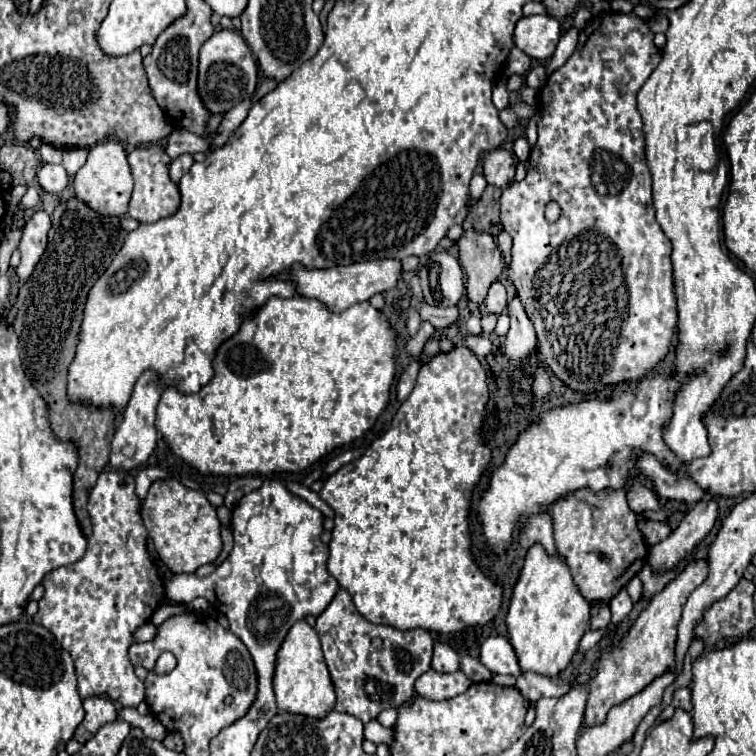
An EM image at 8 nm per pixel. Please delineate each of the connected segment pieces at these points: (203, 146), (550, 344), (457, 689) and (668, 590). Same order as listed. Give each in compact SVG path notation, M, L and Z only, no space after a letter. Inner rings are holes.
M174 130L170 134L170 140L166 144L166 152L170 158L176 158L184 152L188 154L196 154L196 152L208 152L208 140L198 136L198 134L192 134L188 130Z
M610 12L600 18L592 18L584 30L580 30L580 42L574 54L566 60L564 66L554 70L546 84L540 90L538 108L540 108L540 120L538 120L538 142L534 150L530 152L530 168L524 180L512 184L508 190L502 192L502 204L500 204L500 220L504 224L504 230L512 236L512 264L510 264L510 280L514 282L518 290L518 298L522 300L522 306L526 308L526 314L530 316L536 336L538 336L538 350L544 356L548 368L554 372L556 378L560 378L568 388L590 394L600 392L606 386L614 386L628 380L640 380L648 376L668 354L678 312L676 312L676 296L674 296L674 280L672 280L672 262L670 252L672 244L664 236L662 228L658 226L654 218L654 206L652 206L652 178L650 170L646 166L644 156L644 134L642 134L642 118L636 108L636 94L646 82L646 78L652 74L652 70L660 64L662 52L654 46L654 32L648 26L648 20L642 20L634 12L620 14ZM556 200L562 208L560 218L554 224L548 224L544 218L544 206L546 202Z
M430 668L426 674L422 674L416 680L416 694L422 698L430 698L430 700L446 700L446 698L454 698L466 692L470 684L472 682L466 678L462 670L440 674Z
M692 560L686 564L678 576L664 586L660 594L656 594L650 604L638 614L632 622L628 634L618 642L616 648L602 654L596 674L590 684L590 696L586 704L586 724L596 726L606 720L606 714L612 706L622 704L634 694L642 692L654 678L666 674L676 668L676 630L682 618L682 608L690 596L690 592L700 586L708 576L708 560Z

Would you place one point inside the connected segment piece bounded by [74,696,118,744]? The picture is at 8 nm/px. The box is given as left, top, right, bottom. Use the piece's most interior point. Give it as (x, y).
(99, 710)

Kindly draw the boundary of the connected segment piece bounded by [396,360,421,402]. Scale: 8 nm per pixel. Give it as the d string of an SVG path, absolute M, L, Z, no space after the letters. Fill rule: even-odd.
M414 360L398 377L396 395L400 402L406 400L413 390L420 368L420 362Z

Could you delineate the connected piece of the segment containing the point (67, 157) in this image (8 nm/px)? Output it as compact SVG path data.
M64 148L62 154L64 154L62 166L66 168L66 172L68 172L70 176L74 176L74 174L78 172L78 168L86 162L88 148Z

